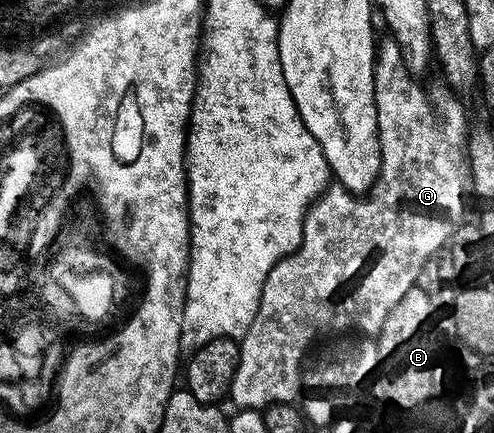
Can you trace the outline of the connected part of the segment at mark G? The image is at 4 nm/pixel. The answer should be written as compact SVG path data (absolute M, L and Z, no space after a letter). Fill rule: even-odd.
M391 36L385 38L375 52L375 107L381 148L379 178L366 196L356 196L338 184L328 185L307 210L301 244L269 272L257 316L253 316L249 332L239 342L237 376L233 376L229 395L236 407L262 411L275 402L294 403L299 385L302 387L305 382L303 357L315 338L327 338L351 329L360 330L363 336L375 336L371 334L378 330L380 333L399 301L416 289L428 262L440 253L442 246L444 249L450 243L452 234L464 221L469 171L463 114L451 110L444 118L438 118L430 96L407 69L399 43Z

